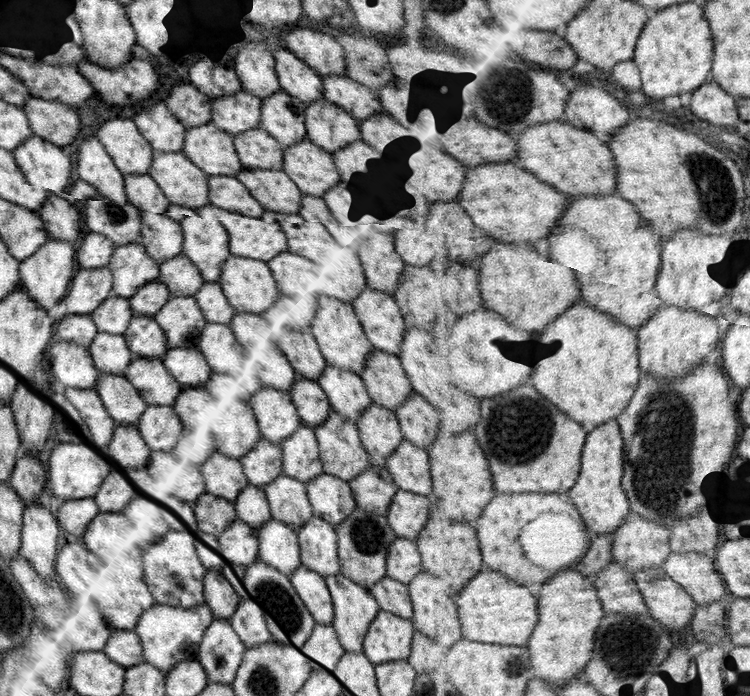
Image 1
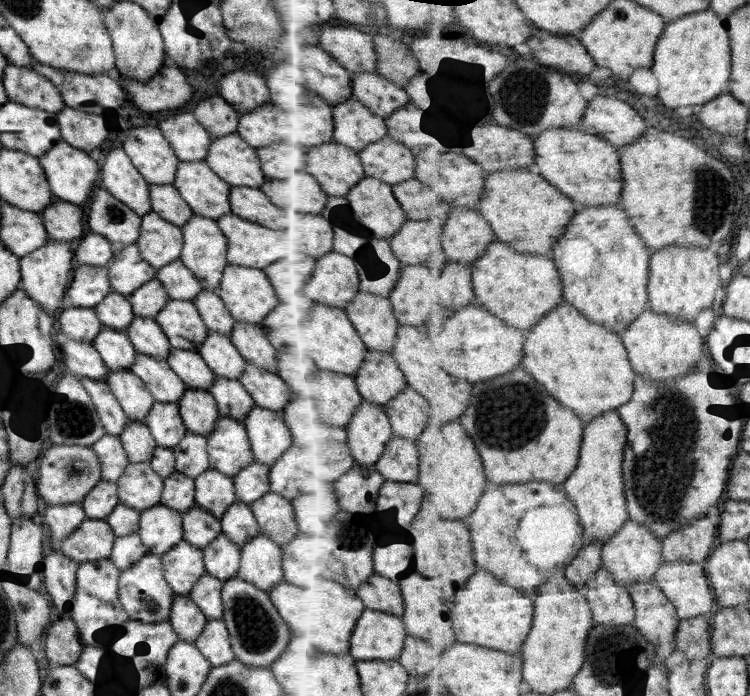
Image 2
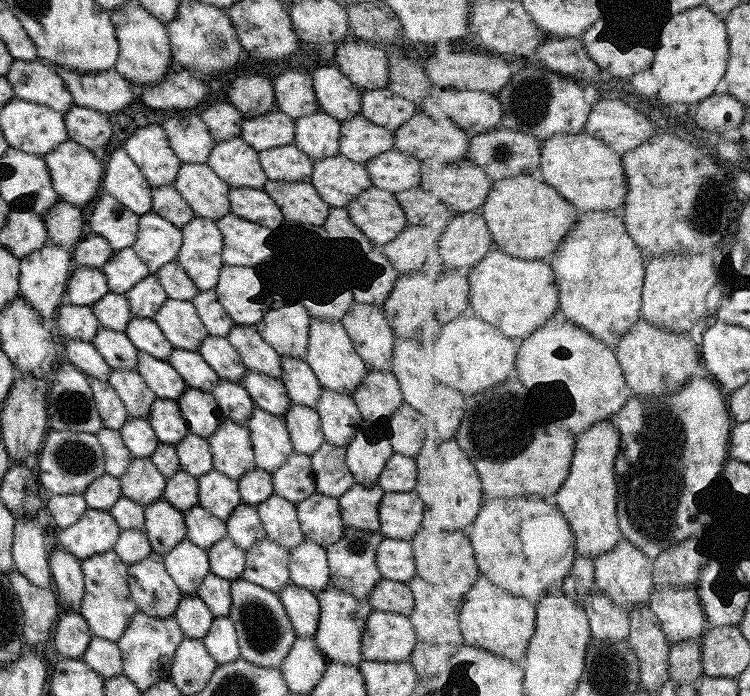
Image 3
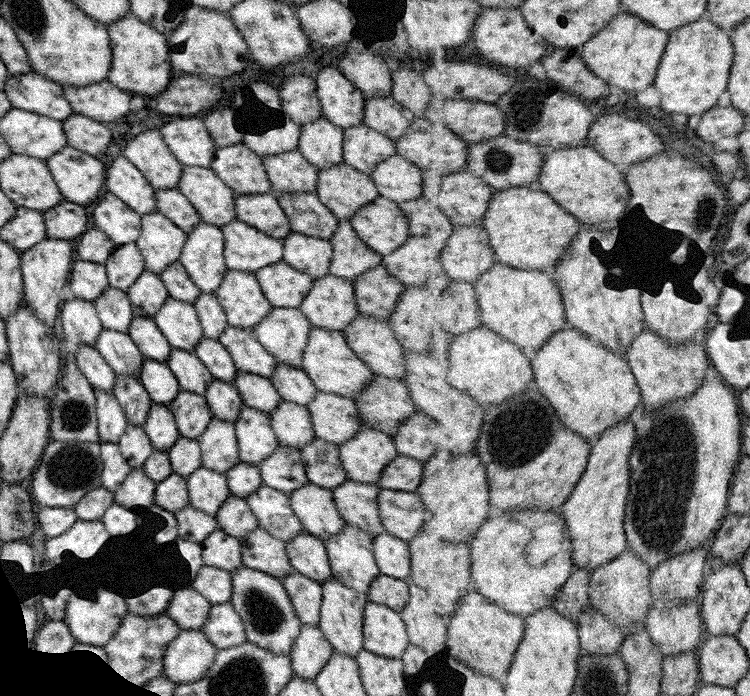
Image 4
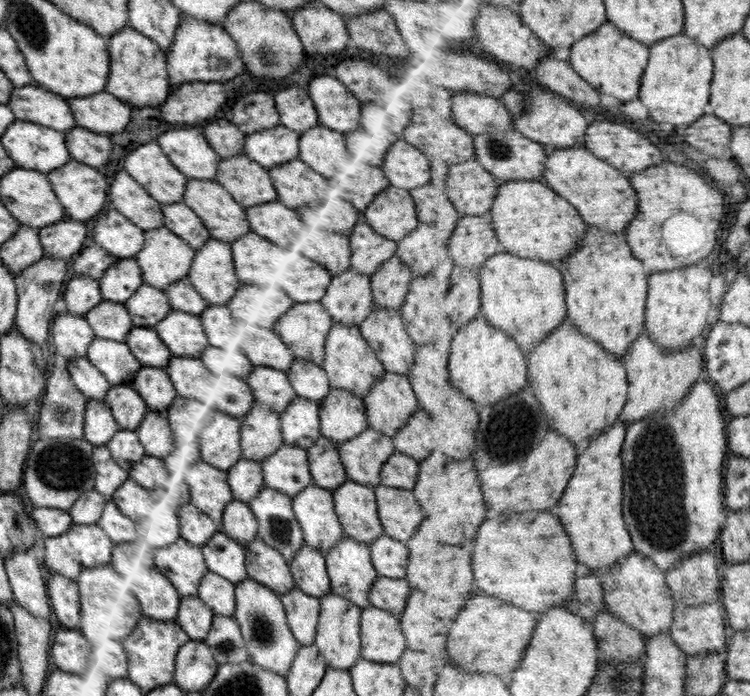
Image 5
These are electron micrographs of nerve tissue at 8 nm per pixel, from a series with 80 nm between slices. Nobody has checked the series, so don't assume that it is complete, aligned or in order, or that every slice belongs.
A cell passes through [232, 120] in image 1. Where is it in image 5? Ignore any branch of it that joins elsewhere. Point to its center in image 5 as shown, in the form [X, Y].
[271, 148]

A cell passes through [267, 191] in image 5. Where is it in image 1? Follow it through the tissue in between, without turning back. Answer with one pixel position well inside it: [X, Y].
[210, 150]

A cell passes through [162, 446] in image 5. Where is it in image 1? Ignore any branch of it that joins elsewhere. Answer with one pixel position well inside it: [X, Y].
[158, 426]

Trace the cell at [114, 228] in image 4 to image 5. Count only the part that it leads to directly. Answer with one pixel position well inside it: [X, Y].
[114, 233]

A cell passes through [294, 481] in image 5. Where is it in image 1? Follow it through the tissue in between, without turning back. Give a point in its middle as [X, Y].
[300, 455]

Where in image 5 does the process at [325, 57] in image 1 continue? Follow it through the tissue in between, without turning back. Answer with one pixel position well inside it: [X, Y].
[368, 84]

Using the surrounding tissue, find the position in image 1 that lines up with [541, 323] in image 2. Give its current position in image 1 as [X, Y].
[552, 334]

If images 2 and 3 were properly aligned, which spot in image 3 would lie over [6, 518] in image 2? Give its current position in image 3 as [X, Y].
[8, 507]

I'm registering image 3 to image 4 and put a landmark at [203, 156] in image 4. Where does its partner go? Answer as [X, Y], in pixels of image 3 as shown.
[201, 155]

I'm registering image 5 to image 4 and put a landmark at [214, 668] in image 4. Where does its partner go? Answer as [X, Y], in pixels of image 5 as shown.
[216, 681]

